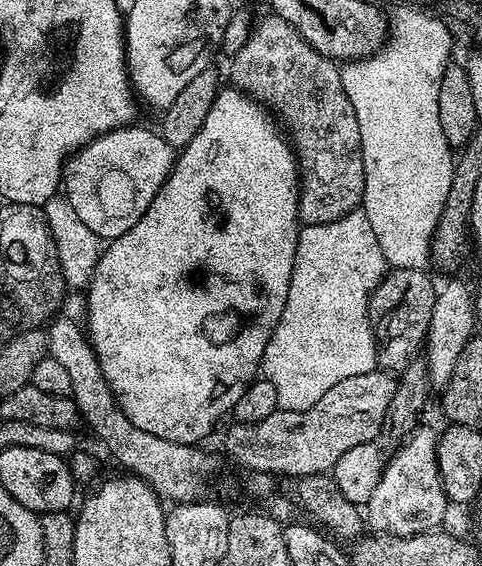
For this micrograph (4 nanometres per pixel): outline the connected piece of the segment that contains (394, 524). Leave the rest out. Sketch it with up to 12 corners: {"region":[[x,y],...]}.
{"region":[[423,423],[390,454],[365,506],[374,532],[430,533],[449,510],[439,433]]}

